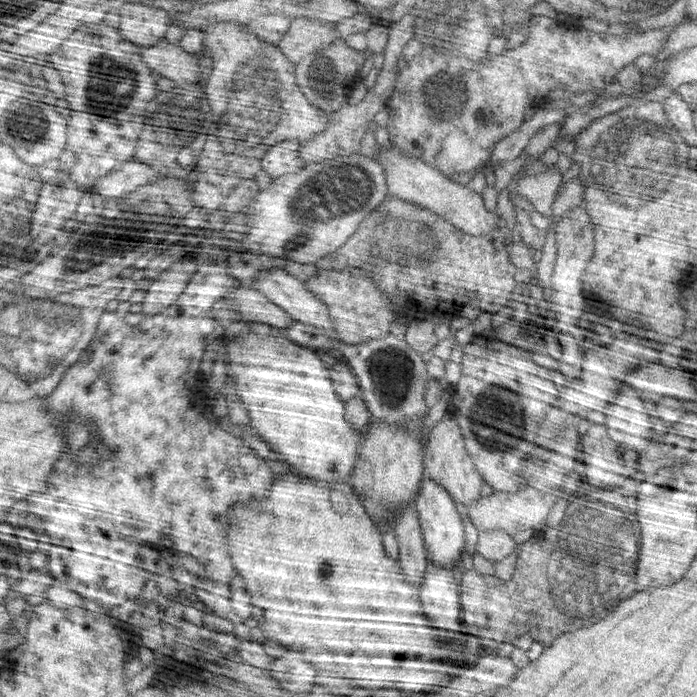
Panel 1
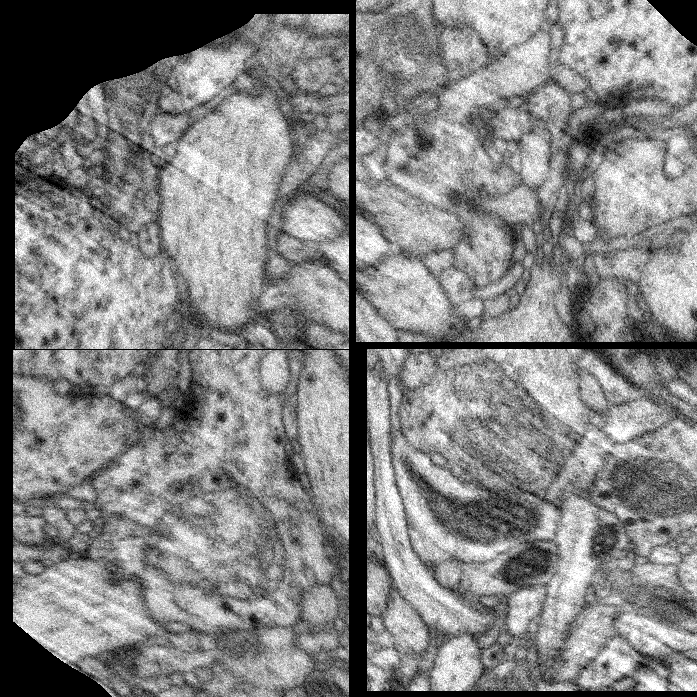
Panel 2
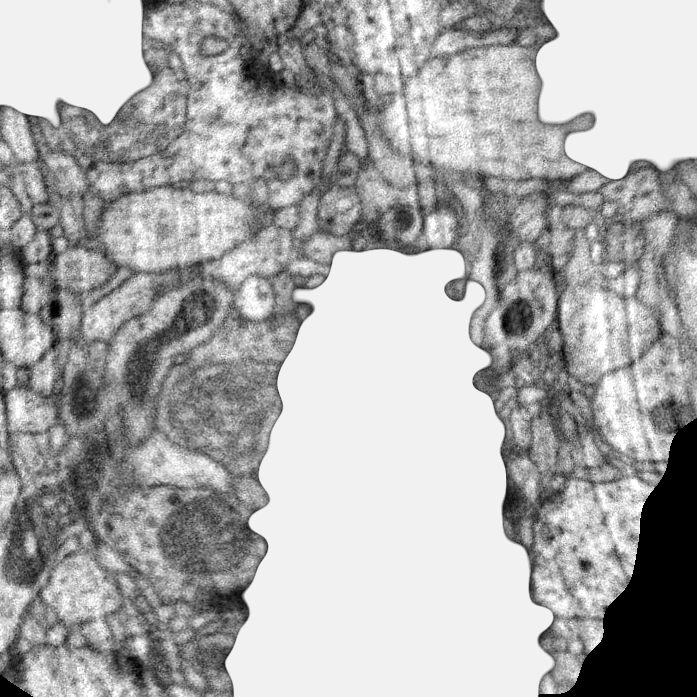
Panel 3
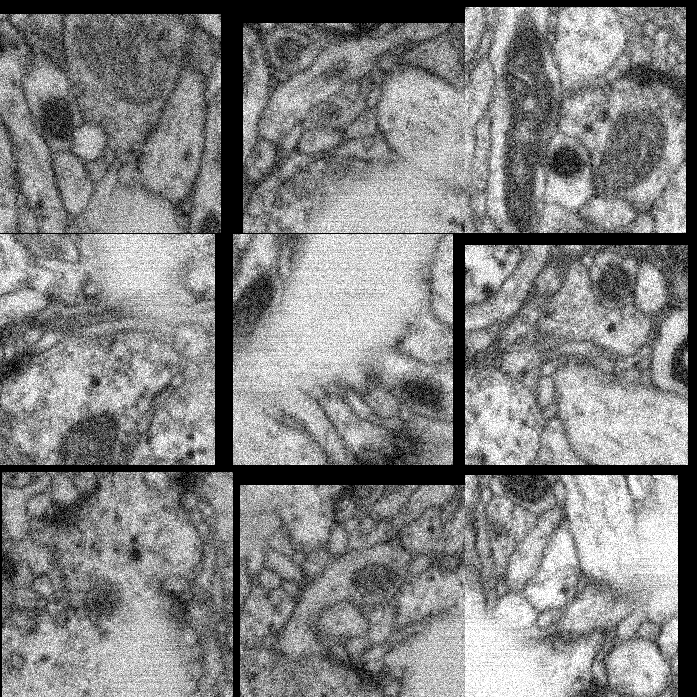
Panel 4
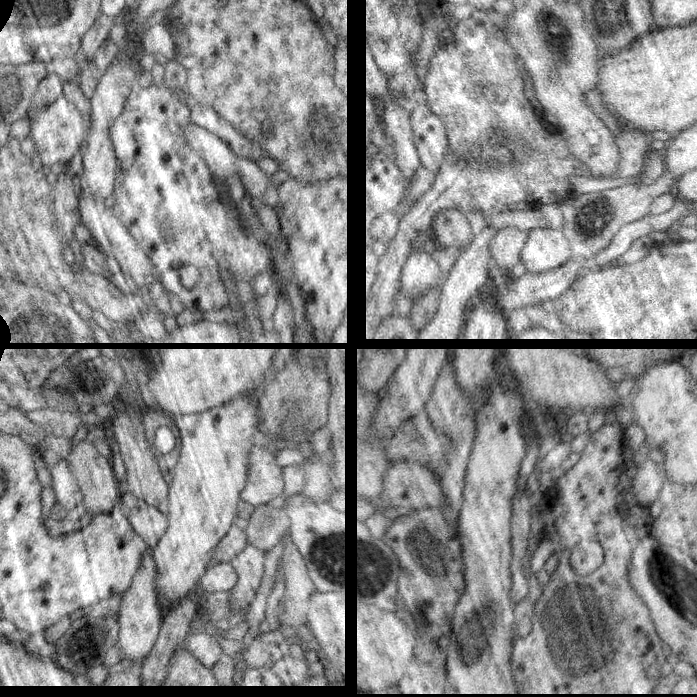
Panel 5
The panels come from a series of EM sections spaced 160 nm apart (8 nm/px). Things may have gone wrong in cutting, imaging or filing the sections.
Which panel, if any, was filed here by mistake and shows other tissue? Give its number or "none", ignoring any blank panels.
none

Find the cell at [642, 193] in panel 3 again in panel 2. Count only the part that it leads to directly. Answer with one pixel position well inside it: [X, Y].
[308, 76]

